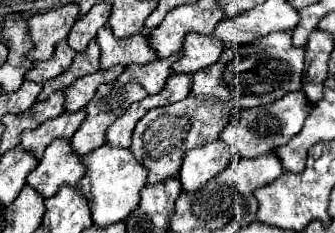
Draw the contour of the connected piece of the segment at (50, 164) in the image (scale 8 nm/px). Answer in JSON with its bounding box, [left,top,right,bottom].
[27,139,85,199]

